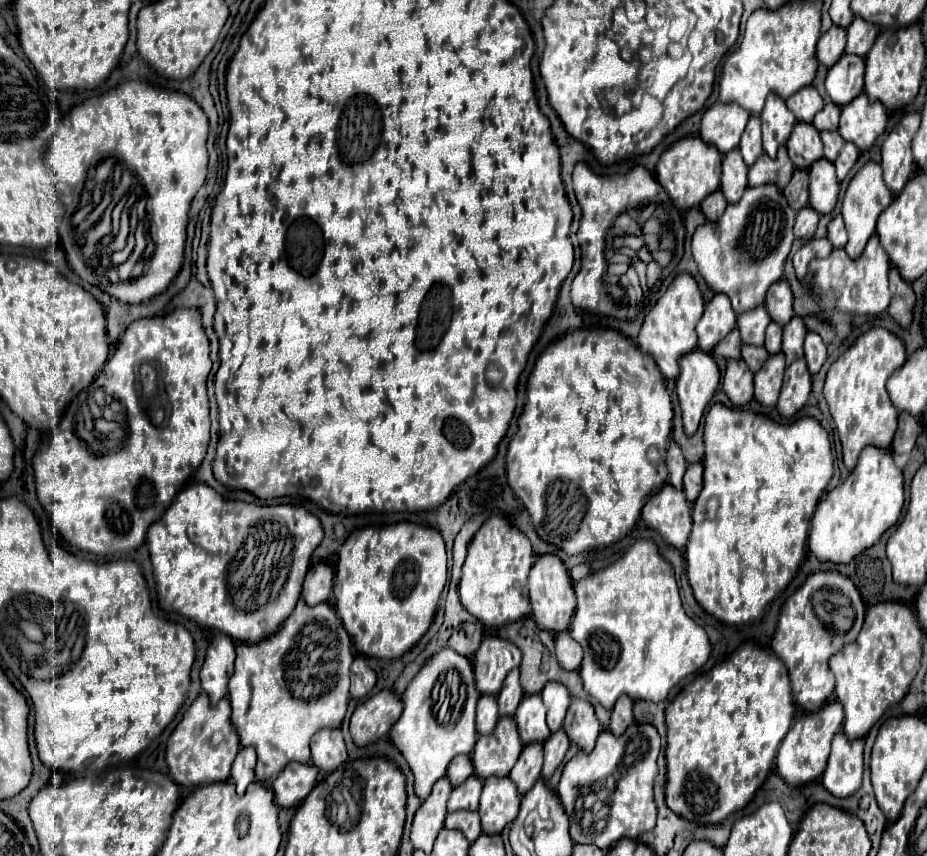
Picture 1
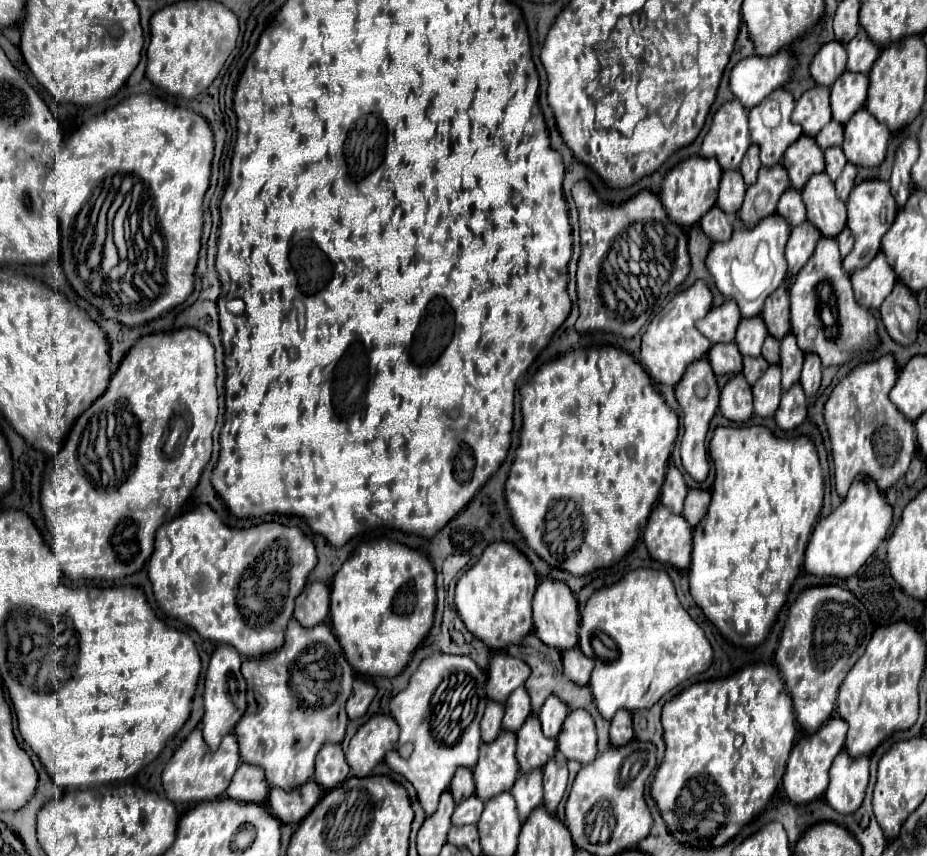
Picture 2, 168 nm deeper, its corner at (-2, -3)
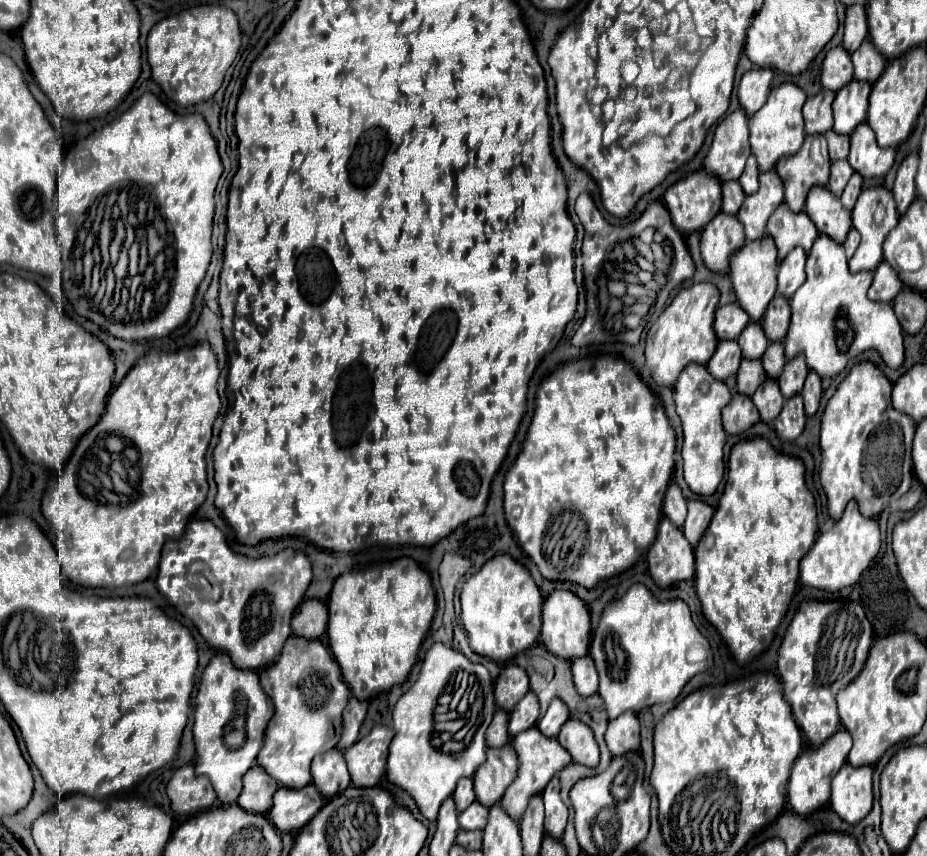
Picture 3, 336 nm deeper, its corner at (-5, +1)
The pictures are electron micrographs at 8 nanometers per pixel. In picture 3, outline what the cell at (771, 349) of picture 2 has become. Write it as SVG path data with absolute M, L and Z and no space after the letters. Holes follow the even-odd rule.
M771 342L767 352L763 354L763 366L769 376L779 376L783 364L785 364L785 346L783 342Z

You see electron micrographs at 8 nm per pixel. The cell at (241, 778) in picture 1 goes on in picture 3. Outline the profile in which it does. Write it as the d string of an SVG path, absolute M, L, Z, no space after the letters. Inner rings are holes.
M253 766L243 776L243 790L237 798L237 804L249 812L267 814L277 788L279 784L267 772L263 772L263 768Z

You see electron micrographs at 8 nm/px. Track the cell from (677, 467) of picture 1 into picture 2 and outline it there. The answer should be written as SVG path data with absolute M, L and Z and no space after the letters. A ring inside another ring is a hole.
M674 464L668 466L666 482L664 482L664 486L662 486L660 502L662 502L670 512L682 514L686 494L688 494L688 488L686 488L686 484L684 484L684 478L682 478L680 470L678 470Z

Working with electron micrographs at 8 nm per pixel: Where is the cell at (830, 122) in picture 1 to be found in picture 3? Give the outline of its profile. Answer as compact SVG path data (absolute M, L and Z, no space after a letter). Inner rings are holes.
M829 130L825 134L825 138L827 138L827 146L829 146L831 160L847 158L847 154L849 154L849 136L843 136L843 134L837 134L837 132Z

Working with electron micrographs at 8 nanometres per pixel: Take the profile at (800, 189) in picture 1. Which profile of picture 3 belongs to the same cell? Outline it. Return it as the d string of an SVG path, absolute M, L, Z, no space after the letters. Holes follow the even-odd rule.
M785 202L771 214L771 220L767 222L767 232L773 236L777 244L779 260L795 246L801 246L809 252L817 236L817 228L807 216L807 212L791 212L791 208L787 208Z

